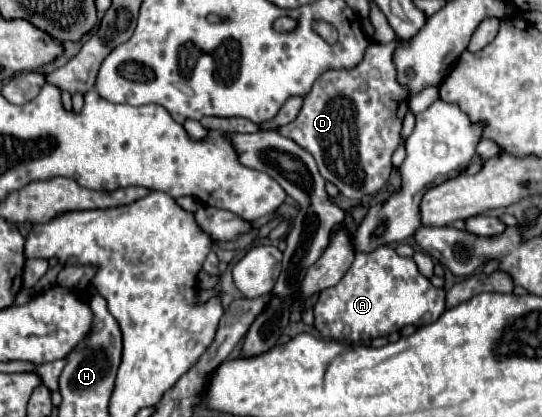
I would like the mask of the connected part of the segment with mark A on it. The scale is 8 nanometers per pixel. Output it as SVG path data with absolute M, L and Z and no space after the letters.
M391 246L359 252L337 286L319 292L315 304L315 328L325 338L359 344L361 338L377 338L399 332L407 324L433 324L445 312L445 290L435 288L415 266L413 258L401 258Z

